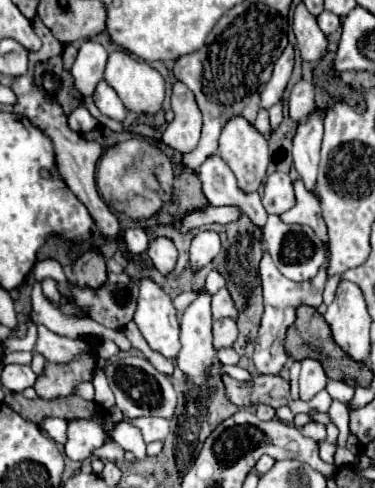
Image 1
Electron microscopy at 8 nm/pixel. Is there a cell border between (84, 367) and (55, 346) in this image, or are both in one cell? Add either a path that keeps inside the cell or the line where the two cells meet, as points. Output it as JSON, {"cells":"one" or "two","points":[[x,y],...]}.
{"cells":"two","points":[[47,362],[66,364],[75,361],[79,356],[82,356],[83,354],[94,353]]}

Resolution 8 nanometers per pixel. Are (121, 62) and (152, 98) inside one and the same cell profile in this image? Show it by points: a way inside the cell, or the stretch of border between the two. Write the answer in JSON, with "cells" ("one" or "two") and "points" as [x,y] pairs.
{"cells":"one","points":[[131,83]]}

